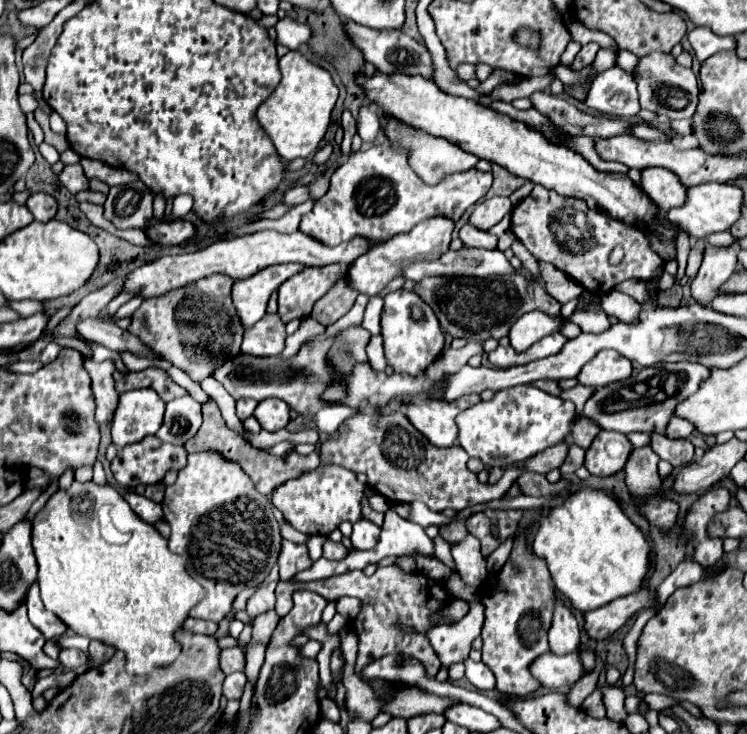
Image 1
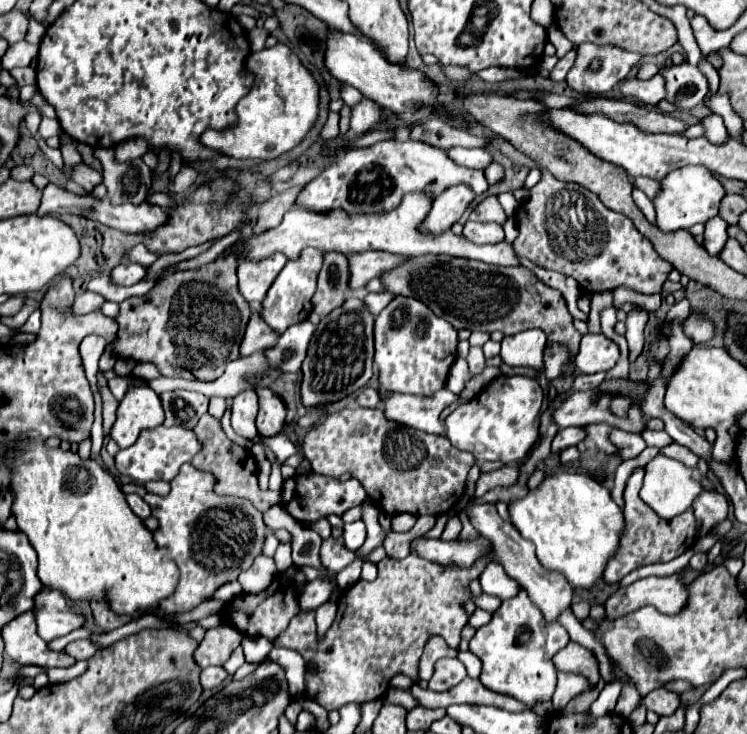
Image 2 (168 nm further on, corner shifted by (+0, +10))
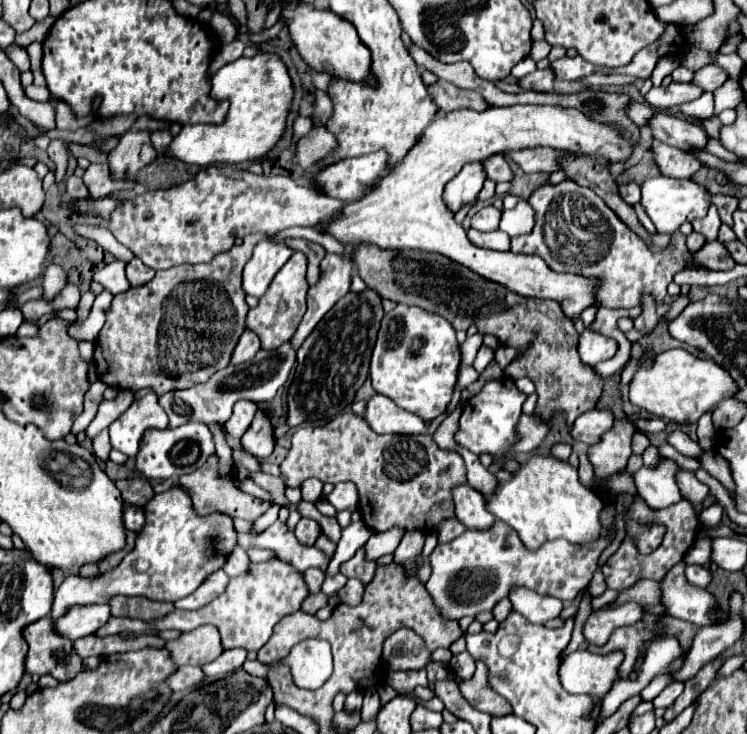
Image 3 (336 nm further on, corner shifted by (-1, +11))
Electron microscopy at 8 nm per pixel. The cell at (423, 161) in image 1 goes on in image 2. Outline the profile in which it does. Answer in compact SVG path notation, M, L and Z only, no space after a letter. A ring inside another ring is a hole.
M452 147L448 151L448 157L456 161L458 165L470 167L470 169L484 169L492 157L486 149L464 149L464 147Z

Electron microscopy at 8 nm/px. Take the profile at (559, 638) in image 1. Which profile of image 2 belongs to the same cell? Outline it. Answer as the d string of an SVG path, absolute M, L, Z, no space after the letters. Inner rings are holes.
M474 505L468 511L472 525L476 527L476 531L480 531L482 537L486 537L492 547L494 547L494 559L504 567L504 571L516 579L530 595L530 599L538 605L538 609L542 611L544 619L548 623L554 623L562 611L570 609L572 605L572 587L568 585L566 577L562 573L546 573L546 569L540 565L540 561L536 559L536 553L532 549L532 543L526 541L524 537L520 537L520 533L516 531L516 527L512 527L510 523L502 521L496 505Z

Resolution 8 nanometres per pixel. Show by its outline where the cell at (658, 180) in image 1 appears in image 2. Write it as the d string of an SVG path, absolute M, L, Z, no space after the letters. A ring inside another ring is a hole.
M638 177L636 179L636 187L642 189L650 199L658 197L658 193L660 193L660 181L650 179L650 177Z

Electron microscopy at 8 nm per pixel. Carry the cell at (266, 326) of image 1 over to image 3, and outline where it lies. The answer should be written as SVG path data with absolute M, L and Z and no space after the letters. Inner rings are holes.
M243 332L243 336L239 338L233 354L231 354L231 364L243 364L247 360L253 360L255 354L259 352L259 340L257 336L253 336L253 332Z

